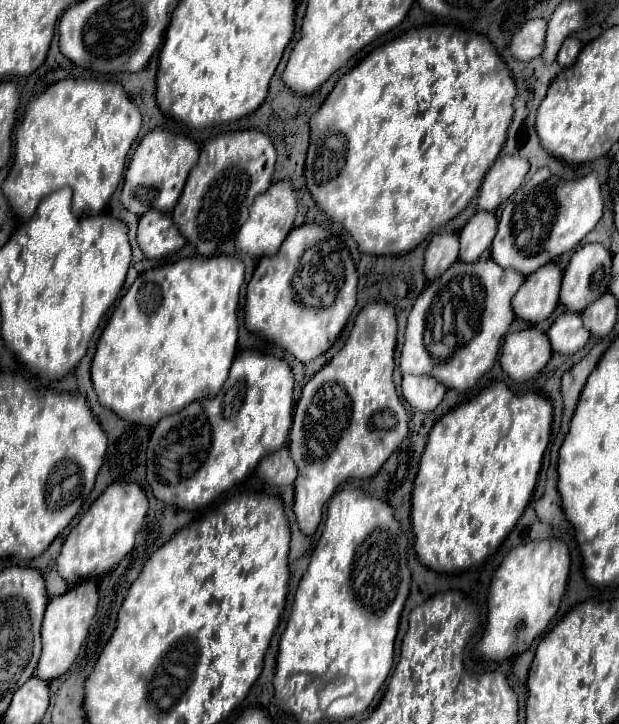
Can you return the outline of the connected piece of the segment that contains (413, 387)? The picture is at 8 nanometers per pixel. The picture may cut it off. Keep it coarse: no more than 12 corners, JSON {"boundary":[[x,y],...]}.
{"boundary":[[404,375],[402,395],[430,413],[446,387],[428,375]]}

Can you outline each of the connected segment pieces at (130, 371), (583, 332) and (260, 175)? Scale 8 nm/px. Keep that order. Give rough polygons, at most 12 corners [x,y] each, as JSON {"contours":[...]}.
{"contours":[[[244,263],[142,273],[92,383],[156,427],[216,397],[236,357]],[[566,311],[548,329],[552,351],[570,355],[590,339],[578,313]],[[256,129],[202,147],[176,227],[200,255],[236,237],[270,187],[276,147]]]}

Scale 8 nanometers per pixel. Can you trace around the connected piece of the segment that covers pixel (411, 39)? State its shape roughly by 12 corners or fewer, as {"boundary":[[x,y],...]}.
{"boundary":[[413,28],[310,119],[306,185],[368,255],[478,193],[512,121],[492,43]]}

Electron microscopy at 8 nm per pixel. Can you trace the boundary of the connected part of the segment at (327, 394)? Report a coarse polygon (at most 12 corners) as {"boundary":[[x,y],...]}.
{"boundary":[[368,303],[304,387],[288,437],[314,535],[346,479],[408,435],[396,315]]}

